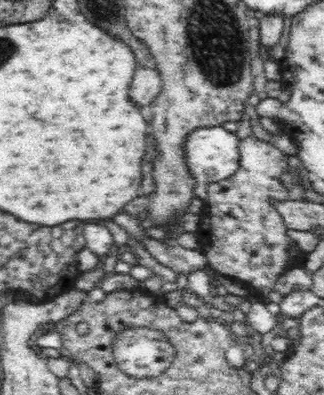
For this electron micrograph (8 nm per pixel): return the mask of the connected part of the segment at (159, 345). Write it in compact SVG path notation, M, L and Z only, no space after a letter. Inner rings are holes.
M128 327L113 340L117 367L128 377L142 379L161 376L172 364L176 349L158 329Z

